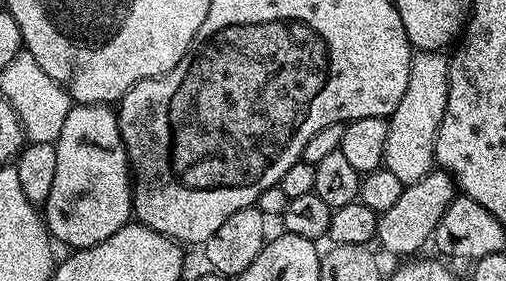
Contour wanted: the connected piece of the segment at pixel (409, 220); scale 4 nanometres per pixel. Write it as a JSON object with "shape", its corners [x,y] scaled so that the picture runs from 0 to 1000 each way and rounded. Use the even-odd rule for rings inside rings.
{"shape":[[[854,601],[846,623],[832,630],[832,644],[802,655],[791,708],[749,765],[745,865],[773,907],[818,911],[812,907],[818,893],[828,893],[842,865],[846,875],[854,861],[872,772],[879,772],[901,690],[899,641],[874,601]]]}

